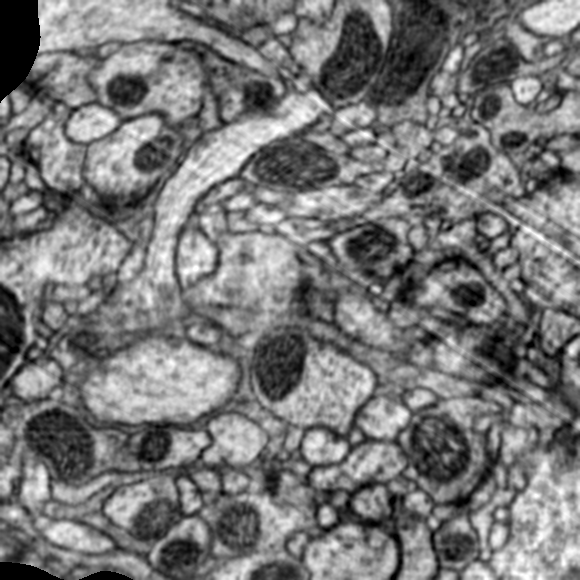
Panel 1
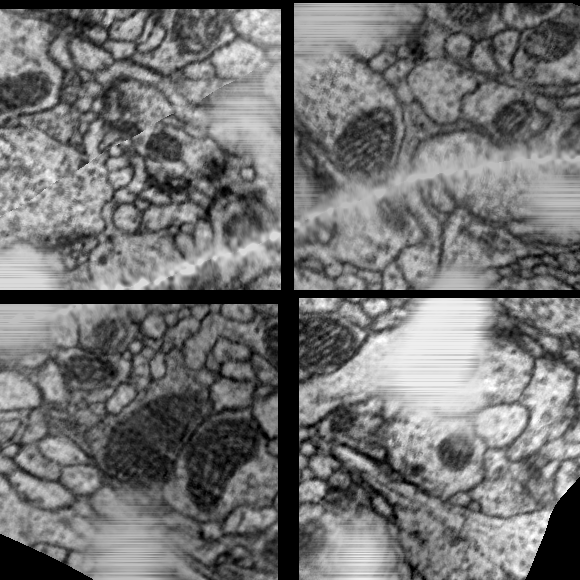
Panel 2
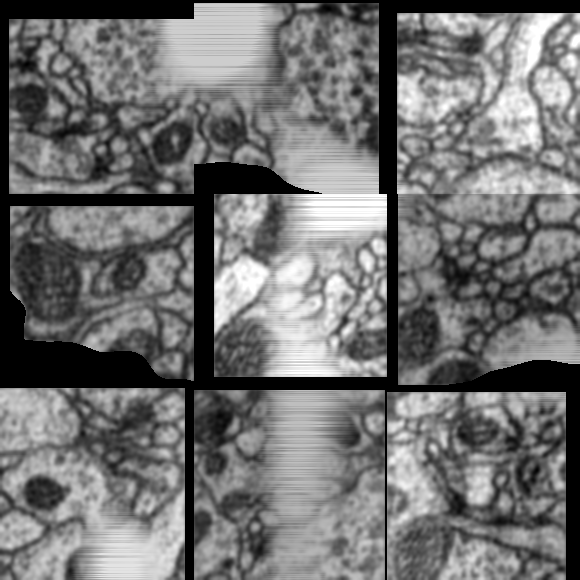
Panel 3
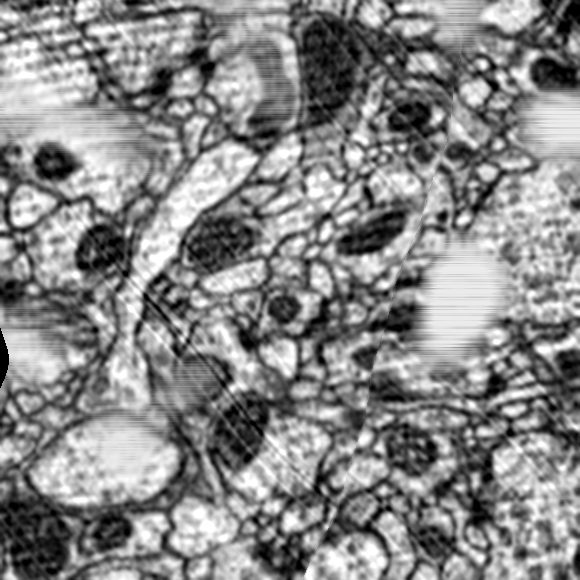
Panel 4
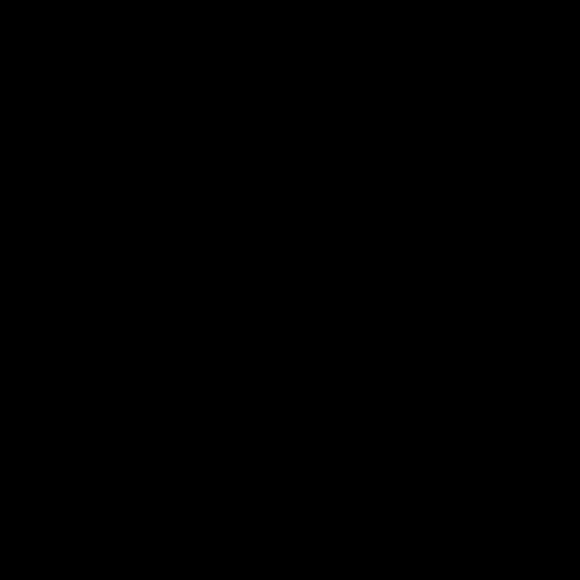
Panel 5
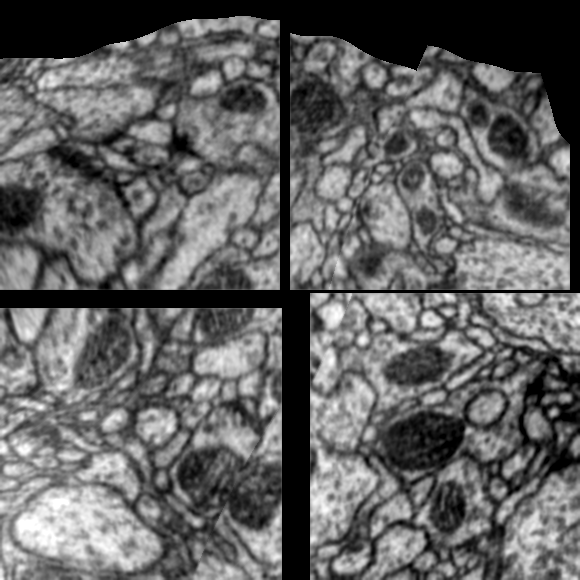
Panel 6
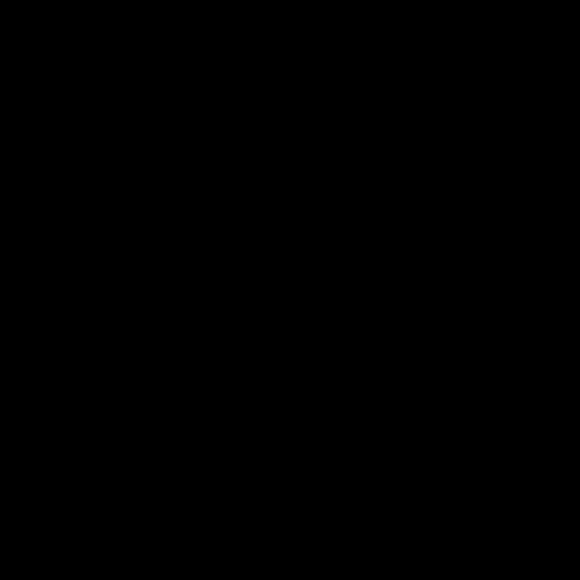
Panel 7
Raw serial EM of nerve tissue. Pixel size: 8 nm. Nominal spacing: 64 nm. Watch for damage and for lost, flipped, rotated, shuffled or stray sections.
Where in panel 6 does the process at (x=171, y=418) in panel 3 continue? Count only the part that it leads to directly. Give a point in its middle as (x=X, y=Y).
(x=153, y=132)

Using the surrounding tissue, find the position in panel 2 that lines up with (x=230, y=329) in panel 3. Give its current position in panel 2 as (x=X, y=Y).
(x=322, y=369)

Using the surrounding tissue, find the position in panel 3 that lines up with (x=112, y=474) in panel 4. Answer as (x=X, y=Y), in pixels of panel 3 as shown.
(x=122, y=215)

